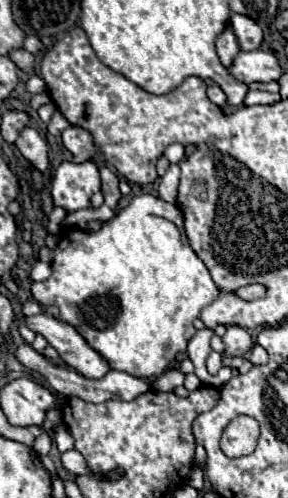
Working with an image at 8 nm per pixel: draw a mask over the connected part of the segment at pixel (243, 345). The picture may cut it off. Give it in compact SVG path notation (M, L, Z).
M239 325L227 327L227 333L223 335L223 343L225 343L225 355L231 357L243 357L255 345L251 333Z

